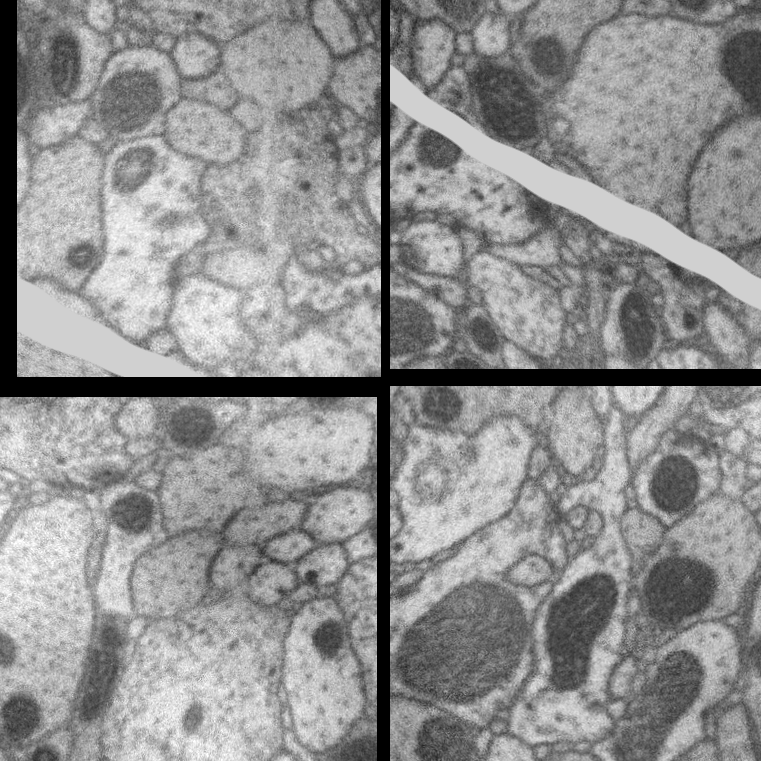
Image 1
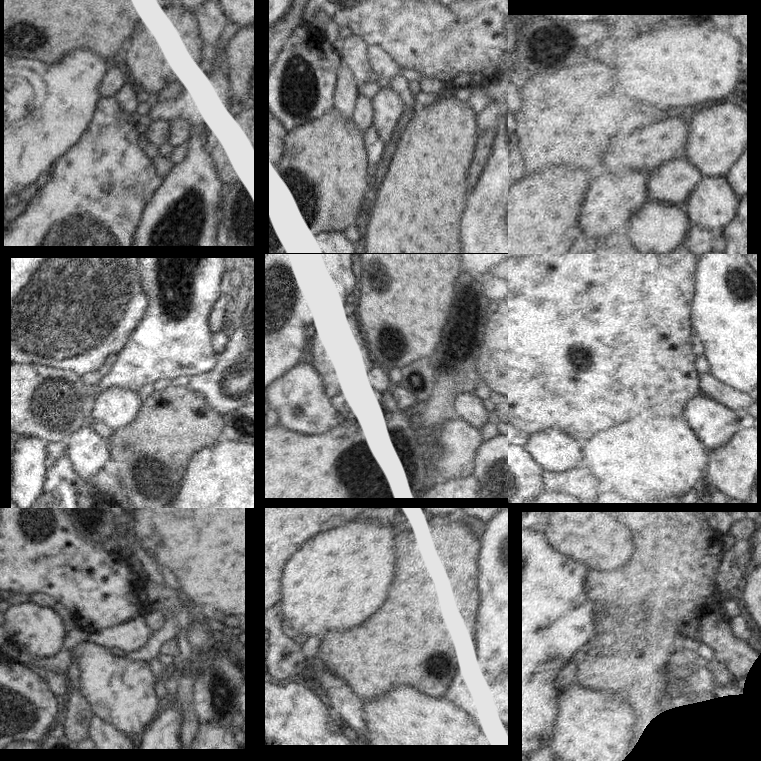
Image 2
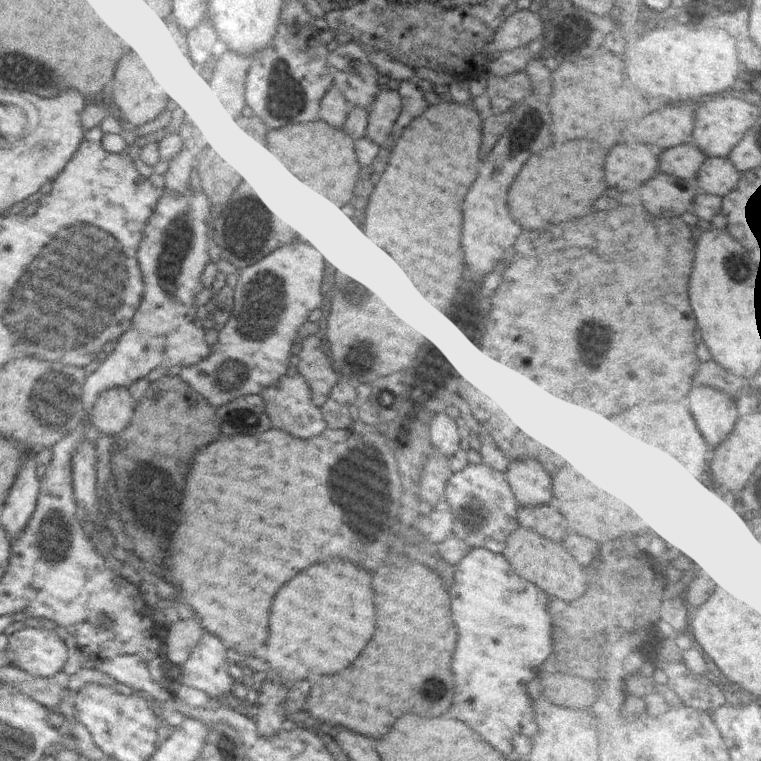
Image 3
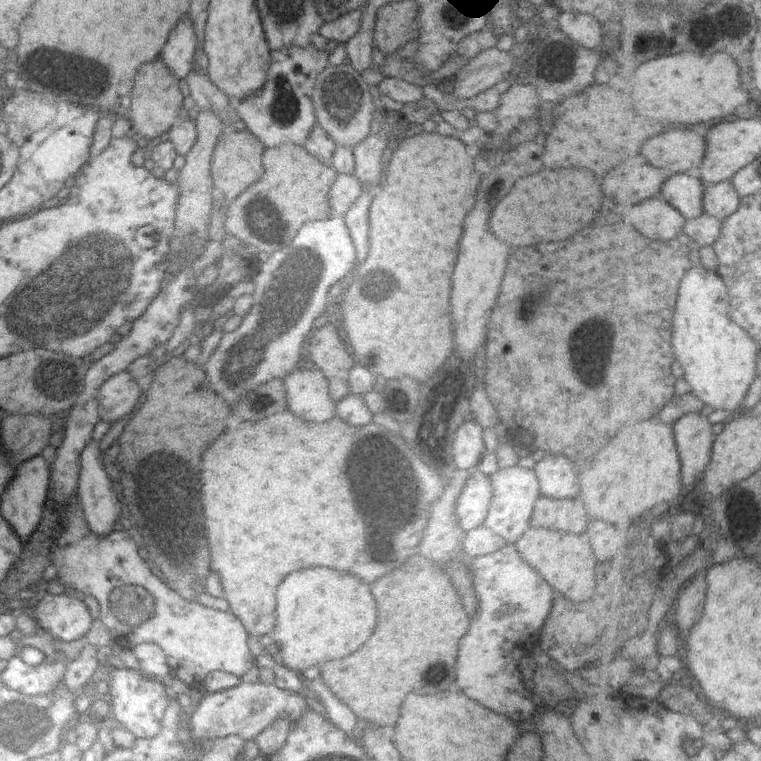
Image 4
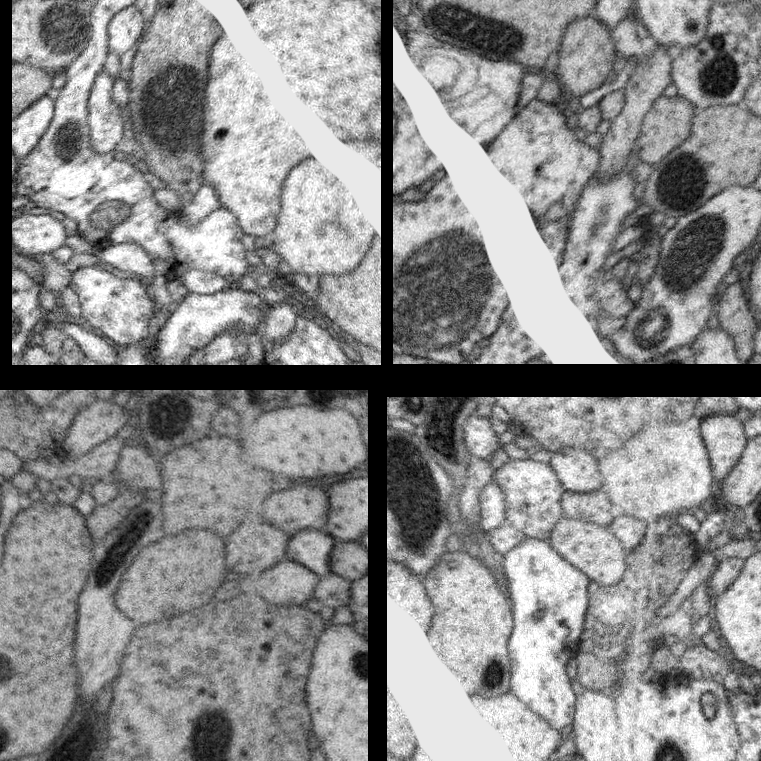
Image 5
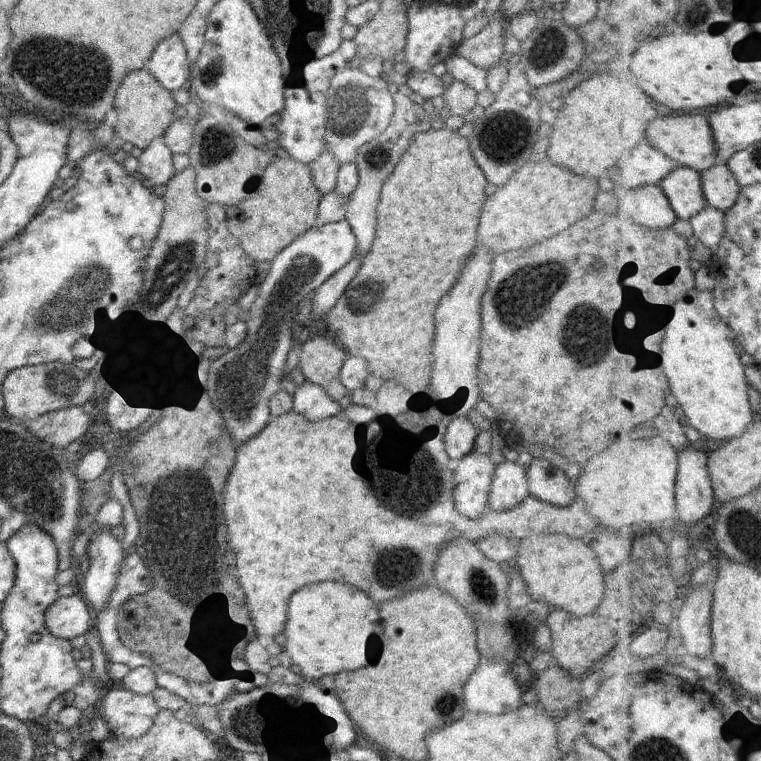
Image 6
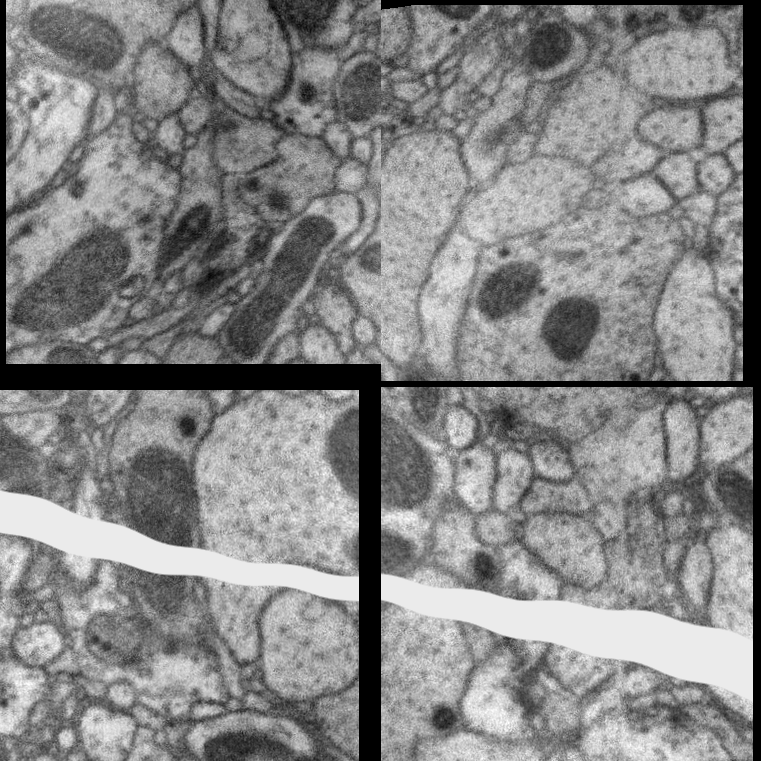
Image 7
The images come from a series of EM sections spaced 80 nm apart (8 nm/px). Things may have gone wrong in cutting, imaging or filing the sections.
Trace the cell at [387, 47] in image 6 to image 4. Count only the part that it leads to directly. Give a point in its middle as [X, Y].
[396, 24]

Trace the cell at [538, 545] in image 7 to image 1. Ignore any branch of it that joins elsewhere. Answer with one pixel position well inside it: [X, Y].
[195, 127]

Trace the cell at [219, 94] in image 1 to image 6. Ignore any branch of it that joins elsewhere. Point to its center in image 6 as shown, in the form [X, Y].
[369, 506]

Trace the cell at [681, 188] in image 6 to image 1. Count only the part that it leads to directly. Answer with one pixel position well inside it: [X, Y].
[293, 546]

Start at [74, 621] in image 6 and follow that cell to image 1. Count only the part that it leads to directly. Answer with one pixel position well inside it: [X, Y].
[430, 248]

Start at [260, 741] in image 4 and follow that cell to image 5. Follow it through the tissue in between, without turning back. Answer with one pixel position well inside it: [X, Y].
[280, 321]

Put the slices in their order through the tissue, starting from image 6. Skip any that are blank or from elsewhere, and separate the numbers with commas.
6, 7, 4, 5, 3, 2, 1

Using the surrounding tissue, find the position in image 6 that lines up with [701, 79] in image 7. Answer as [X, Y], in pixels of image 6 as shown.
[705, 86]

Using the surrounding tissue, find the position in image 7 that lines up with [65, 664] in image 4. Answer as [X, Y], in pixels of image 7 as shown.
[30, 696]

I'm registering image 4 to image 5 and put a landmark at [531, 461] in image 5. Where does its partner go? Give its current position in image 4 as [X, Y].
[514, 465]

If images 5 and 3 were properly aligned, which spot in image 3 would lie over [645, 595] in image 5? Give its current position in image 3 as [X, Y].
[614, 618]

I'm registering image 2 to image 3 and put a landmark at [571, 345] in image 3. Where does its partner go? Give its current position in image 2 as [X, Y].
[561, 366]

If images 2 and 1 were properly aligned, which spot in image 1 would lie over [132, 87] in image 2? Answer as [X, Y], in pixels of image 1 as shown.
[552, 475]

